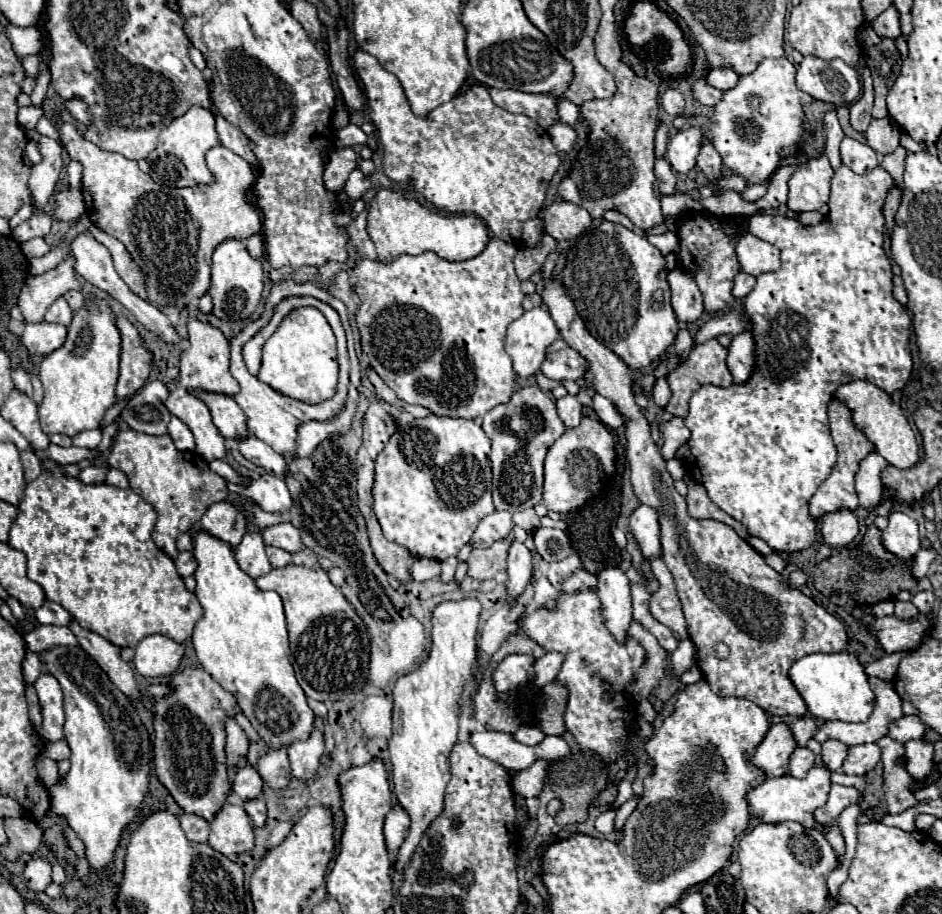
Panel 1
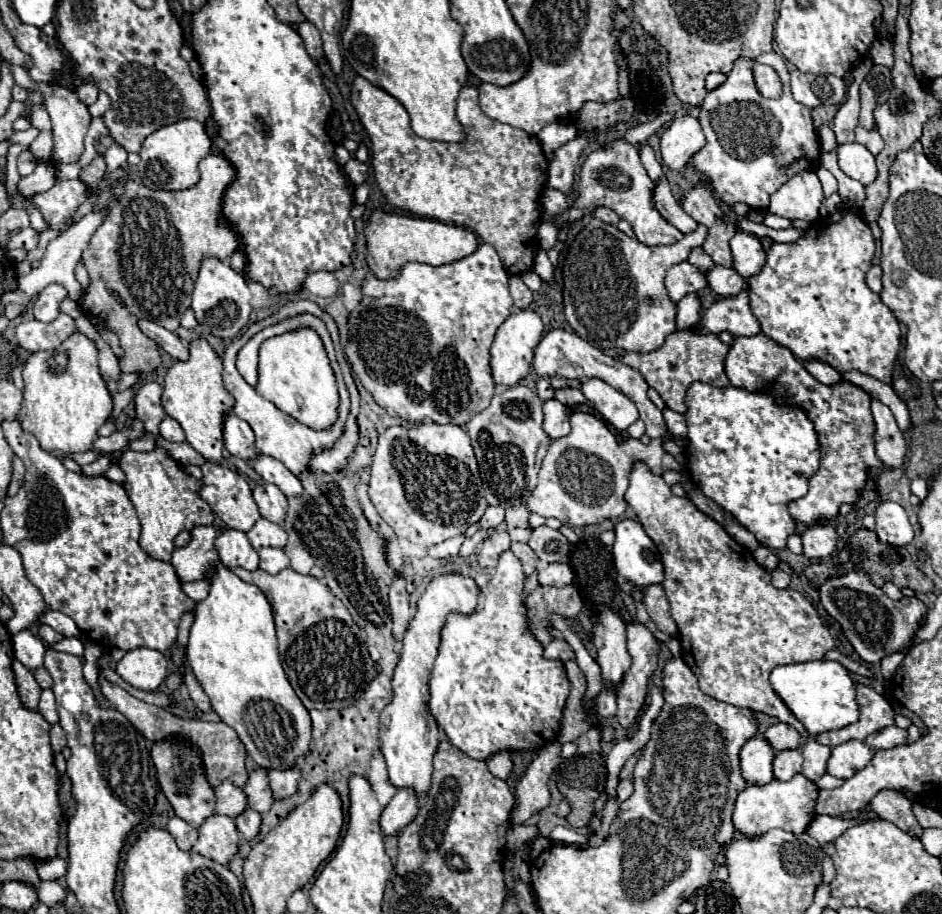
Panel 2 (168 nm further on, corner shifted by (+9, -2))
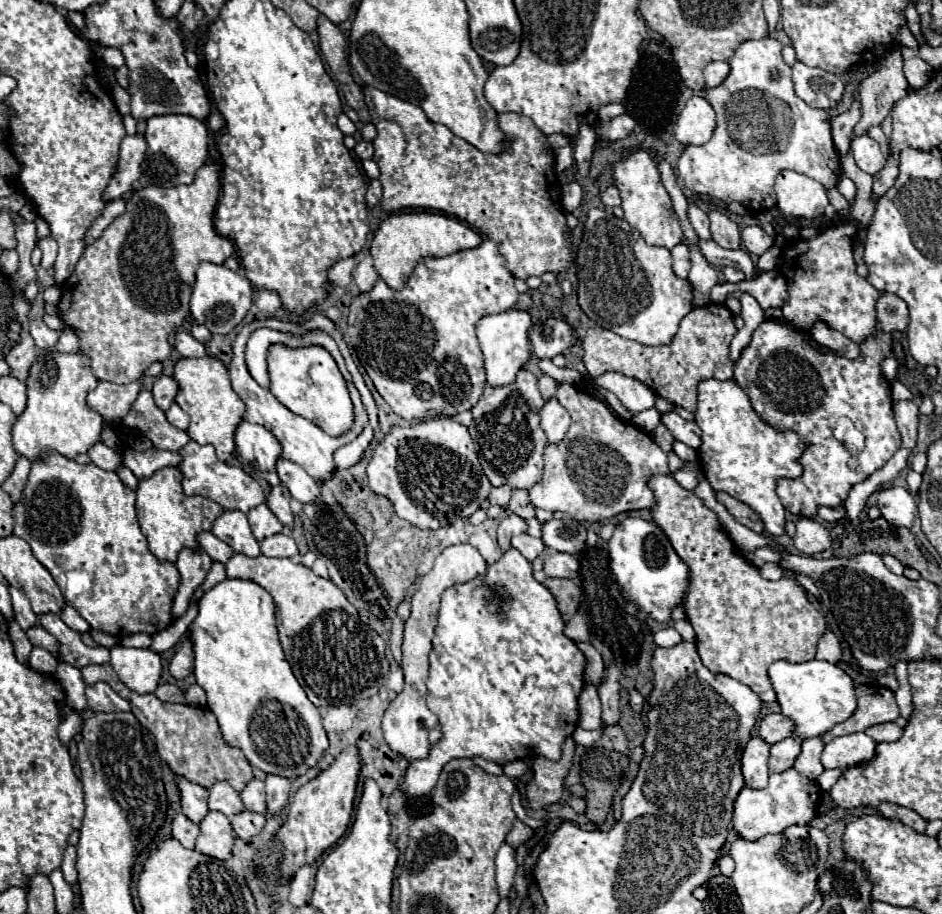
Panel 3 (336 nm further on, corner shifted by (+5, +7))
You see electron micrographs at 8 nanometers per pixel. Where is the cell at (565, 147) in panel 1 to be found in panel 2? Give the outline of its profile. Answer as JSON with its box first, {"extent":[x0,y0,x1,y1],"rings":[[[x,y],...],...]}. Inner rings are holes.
{"extent":[547,138,589,194],"rings":[[[575,138],[555,152],[553,160],[549,162],[549,174],[547,174],[547,184],[551,188],[559,188],[563,194],[571,194],[575,164],[581,150],[587,144],[589,144],[589,138]]]}

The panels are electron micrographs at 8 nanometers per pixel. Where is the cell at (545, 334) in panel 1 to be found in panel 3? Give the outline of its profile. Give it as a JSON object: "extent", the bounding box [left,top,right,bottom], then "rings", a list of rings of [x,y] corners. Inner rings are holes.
{"extent":[477,309,531,387],"rings":[[[511,309],[499,315],[487,315],[479,321],[477,325],[477,339],[483,351],[483,361],[487,369],[487,383],[491,387],[499,385],[509,385],[515,381],[517,371],[525,367],[525,363],[531,357],[531,347],[529,347],[529,327],[531,327],[531,315],[527,311]]]}

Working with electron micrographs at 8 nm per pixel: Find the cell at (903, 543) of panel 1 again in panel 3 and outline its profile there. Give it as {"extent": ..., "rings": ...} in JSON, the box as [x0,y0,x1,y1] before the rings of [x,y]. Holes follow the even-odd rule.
{"extent":[877,487,917,529],"rings":[[[905,487],[883,489],[879,491],[877,499],[879,499],[877,507],[881,509],[881,515],[889,525],[907,527],[907,529],[913,527],[917,515],[917,503],[915,497]]]}

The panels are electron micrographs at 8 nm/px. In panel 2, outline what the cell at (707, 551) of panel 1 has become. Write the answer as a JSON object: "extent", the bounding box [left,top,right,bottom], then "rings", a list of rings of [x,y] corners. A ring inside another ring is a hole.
{"extent":[625,462,835,737],"rings":[[[641,462],[635,464],[631,472],[625,500],[635,510],[647,536],[657,544],[661,552],[665,566],[663,588],[671,604],[671,616],[679,626],[681,654],[683,660],[693,668],[701,690],[733,706],[743,706],[753,712],[775,716],[781,722],[795,726],[803,737],[807,737],[808,734],[803,730],[801,722],[771,690],[769,674],[773,668],[781,664],[821,660],[825,652],[835,648],[835,640],[831,638],[829,630],[823,626],[817,610],[799,592],[791,588],[785,590],[773,588],[769,580],[769,572],[755,562],[753,554],[747,548],[737,544],[723,530],[721,524],[717,524],[713,518],[697,510],[697,506],[687,496],[685,498],[675,496],[671,488],[663,482],[663,478],[651,474],[649,468]]]}

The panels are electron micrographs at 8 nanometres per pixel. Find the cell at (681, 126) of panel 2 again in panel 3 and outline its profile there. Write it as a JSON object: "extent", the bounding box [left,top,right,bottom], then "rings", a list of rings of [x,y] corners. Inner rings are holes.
{"extent":[675,97,715,145],"rings":[[[691,97],[675,125],[675,139],[681,145],[707,143],[715,129],[715,111],[703,97]]]}

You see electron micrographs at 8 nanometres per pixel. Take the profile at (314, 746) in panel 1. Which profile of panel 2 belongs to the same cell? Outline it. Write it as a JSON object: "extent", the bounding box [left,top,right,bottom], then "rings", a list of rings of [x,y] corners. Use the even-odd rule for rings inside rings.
{"extent":[267,768,299,800],"rings":[[[293,768],[289,772],[269,772],[267,778],[269,778],[269,788],[271,788],[275,800],[289,798],[297,792],[297,780],[299,780],[297,768]]]}

